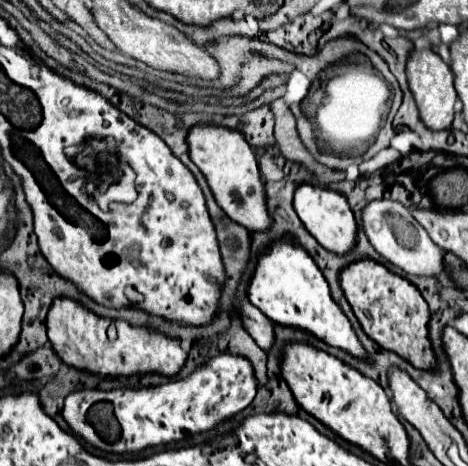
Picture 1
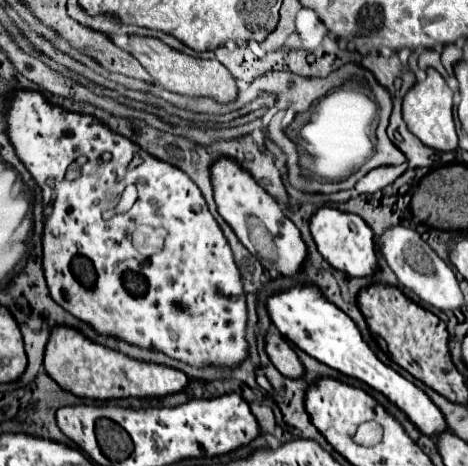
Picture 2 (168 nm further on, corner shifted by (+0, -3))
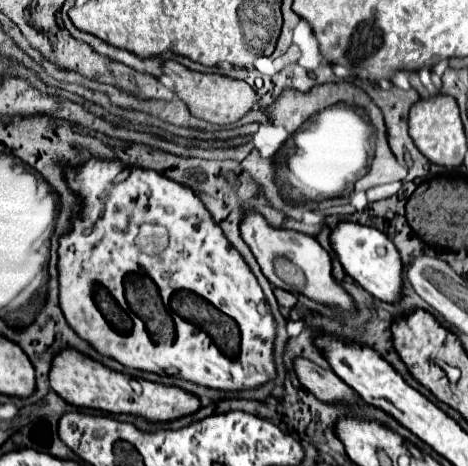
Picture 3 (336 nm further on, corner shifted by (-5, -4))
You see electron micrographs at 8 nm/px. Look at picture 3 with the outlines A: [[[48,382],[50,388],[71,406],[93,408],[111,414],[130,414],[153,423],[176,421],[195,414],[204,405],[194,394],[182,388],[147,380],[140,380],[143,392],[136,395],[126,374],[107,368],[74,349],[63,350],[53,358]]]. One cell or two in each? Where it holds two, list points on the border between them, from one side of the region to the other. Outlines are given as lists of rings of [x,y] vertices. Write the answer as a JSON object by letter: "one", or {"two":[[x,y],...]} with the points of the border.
{"A":"one"}

